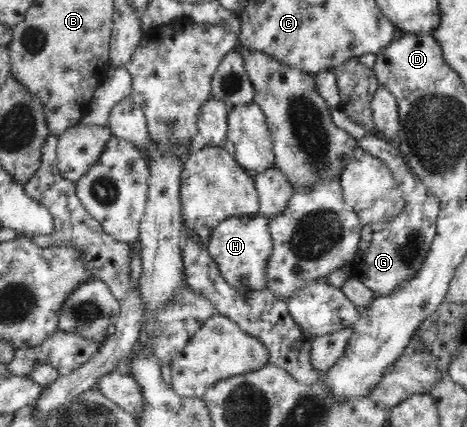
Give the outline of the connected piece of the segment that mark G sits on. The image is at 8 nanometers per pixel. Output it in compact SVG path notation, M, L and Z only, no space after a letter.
M376 134L365 135L357 139L357 142L359 147L380 158L392 170L405 199L405 208L399 216L394 216L389 222L364 225L359 241L359 252L352 267L351 275L365 287L375 294L389 295L403 282L413 278L425 264L425 258L429 254L436 233L440 200L431 194L423 181L409 168L405 157L401 156L394 142Z

